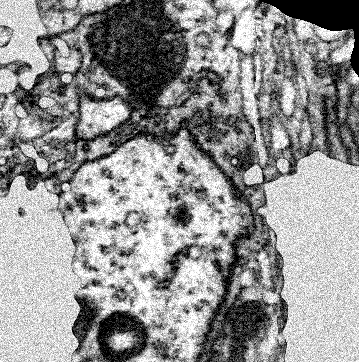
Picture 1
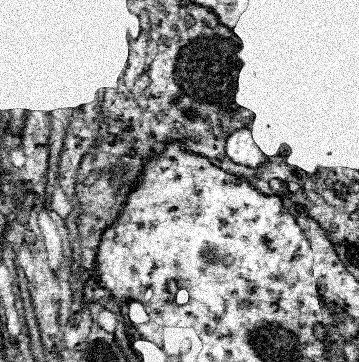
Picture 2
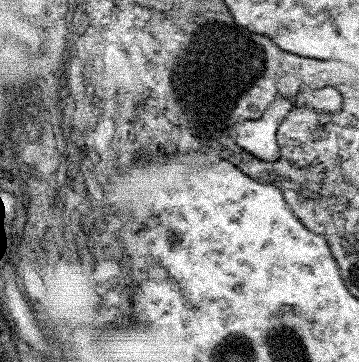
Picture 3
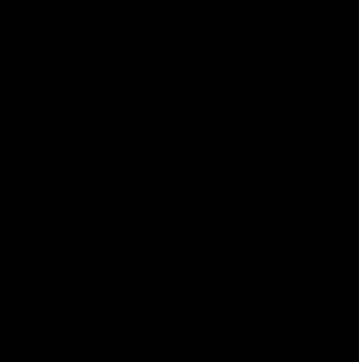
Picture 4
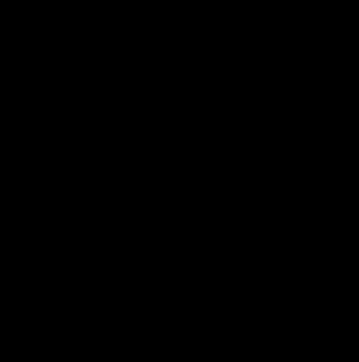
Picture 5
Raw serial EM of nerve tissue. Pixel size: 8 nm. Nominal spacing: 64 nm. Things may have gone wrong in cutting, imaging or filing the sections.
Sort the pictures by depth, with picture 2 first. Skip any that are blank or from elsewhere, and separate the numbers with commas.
2, 1, 3

